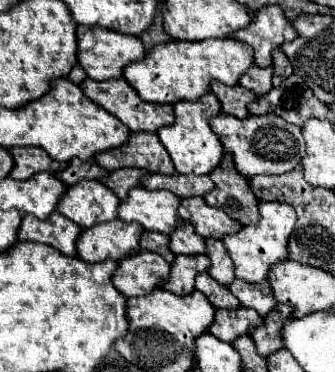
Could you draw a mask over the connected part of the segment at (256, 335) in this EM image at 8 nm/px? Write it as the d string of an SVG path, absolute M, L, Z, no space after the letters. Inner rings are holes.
M273 310L269 312L269 316L265 316L265 324L261 328L251 330L251 338L261 356L269 356L283 348L283 336L281 336L283 324L285 322L281 318L281 312Z

